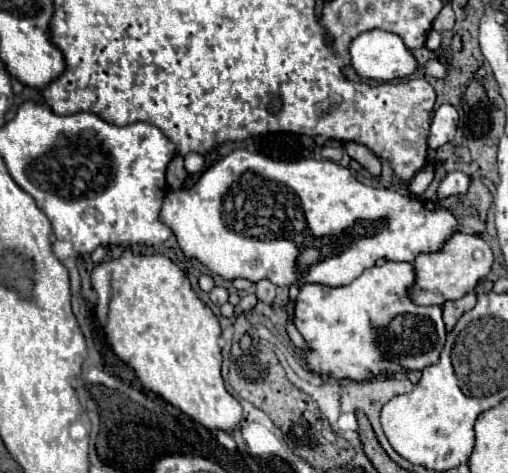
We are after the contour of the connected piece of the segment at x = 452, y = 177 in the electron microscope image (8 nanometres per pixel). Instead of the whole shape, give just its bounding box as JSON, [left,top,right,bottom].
[436,171,470,199]

